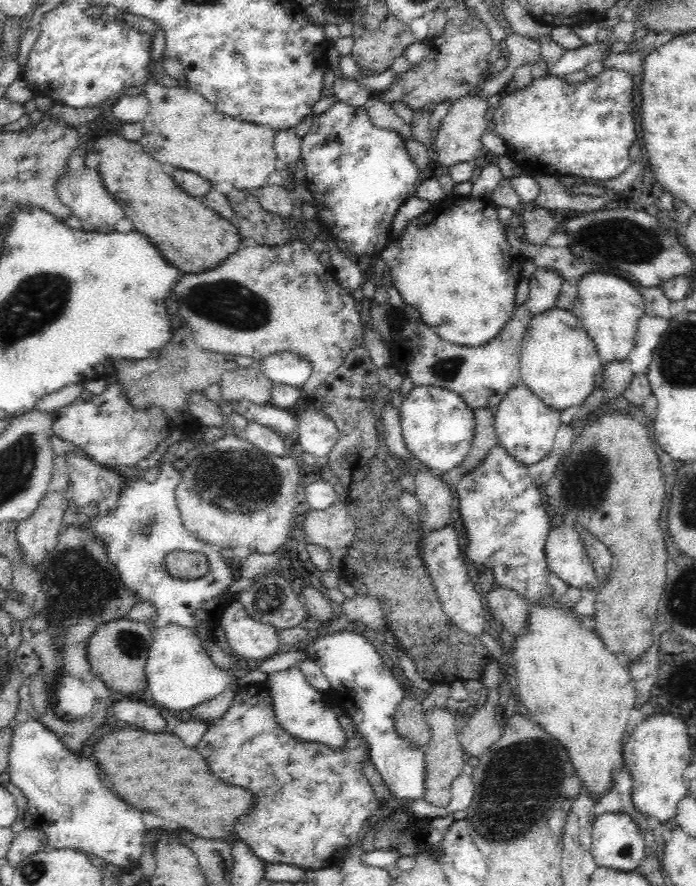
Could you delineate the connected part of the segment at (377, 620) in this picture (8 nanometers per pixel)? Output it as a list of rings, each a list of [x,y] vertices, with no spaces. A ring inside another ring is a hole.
[[[356,596],[354,600],[346,599],[340,609],[349,622],[362,622],[381,632],[386,628],[379,601],[372,596]]]

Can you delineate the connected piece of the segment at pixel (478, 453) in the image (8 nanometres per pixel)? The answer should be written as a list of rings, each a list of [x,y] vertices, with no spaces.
[[[480,408],[473,411],[476,421],[475,435],[470,452],[466,455],[466,460],[463,462],[463,476],[477,468],[482,463],[482,460],[485,460],[486,452],[499,444],[494,426],[494,408]]]

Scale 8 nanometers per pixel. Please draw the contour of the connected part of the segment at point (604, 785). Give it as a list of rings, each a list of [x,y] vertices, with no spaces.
[[[558,603],[551,606],[529,604],[526,632],[514,636],[513,642],[513,667],[523,710],[534,714],[545,731],[566,746],[584,788],[603,797],[611,790],[612,772],[625,766],[622,736],[637,696],[628,669],[616,661],[597,635],[592,615],[582,616],[574,608],[563,608]]]

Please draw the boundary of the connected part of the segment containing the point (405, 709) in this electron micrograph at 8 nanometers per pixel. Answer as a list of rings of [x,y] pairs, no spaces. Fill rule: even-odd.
[[[410,696],[400,700],[395,712],[395,729],[402,737],[426,750],[432,731],[418,700]]]

